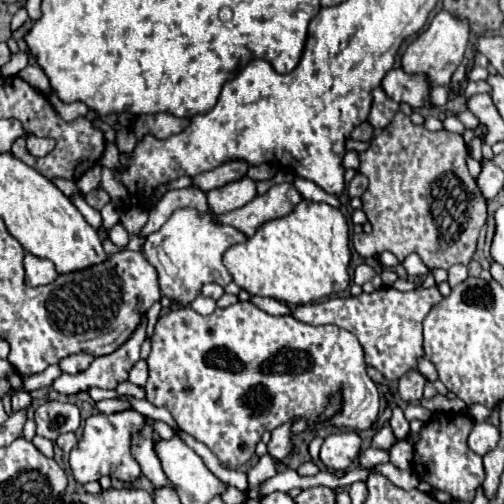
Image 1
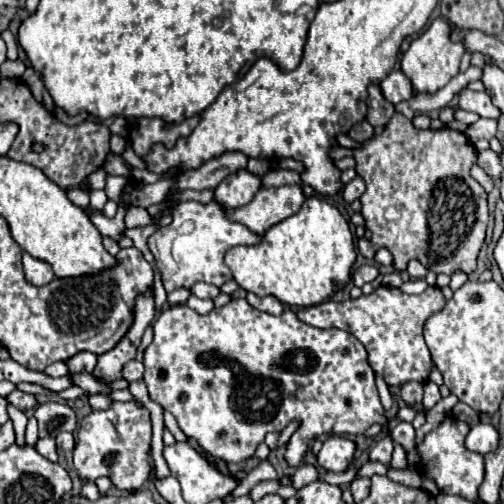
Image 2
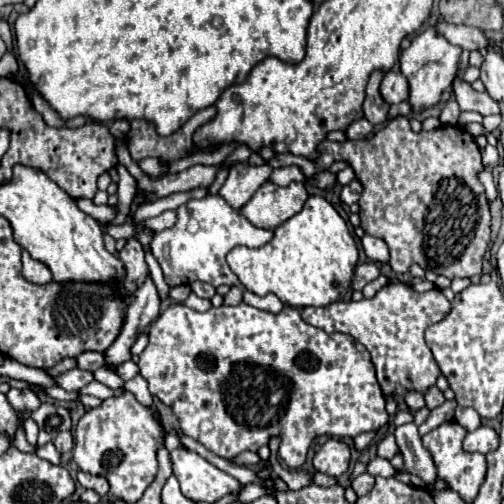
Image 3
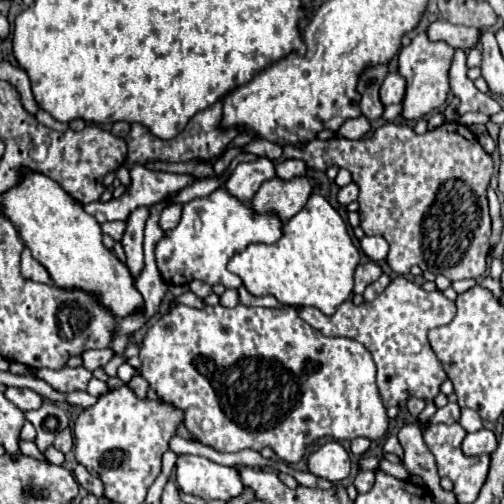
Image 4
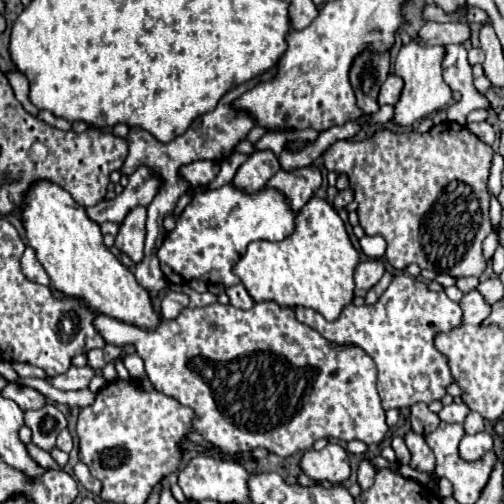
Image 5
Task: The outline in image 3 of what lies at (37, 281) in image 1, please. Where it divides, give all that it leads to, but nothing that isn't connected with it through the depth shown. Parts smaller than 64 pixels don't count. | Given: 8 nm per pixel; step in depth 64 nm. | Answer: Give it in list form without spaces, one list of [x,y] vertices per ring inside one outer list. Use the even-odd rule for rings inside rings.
[[[26,250],[22,252],[22,264],[24,264],[22,274],[24,274],[24,278],[28,282],[34,282],[34,284],[48,284],[48,282],[52,282],[50,268],[46,264],[34,260]]]

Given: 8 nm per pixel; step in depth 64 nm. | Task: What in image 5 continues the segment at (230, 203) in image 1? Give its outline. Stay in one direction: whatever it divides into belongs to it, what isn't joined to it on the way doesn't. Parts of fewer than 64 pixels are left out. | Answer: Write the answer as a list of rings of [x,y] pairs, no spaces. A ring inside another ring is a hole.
[[[254,152],[236,172],[232,184],[246,192],[246,194],[254,194],[258,190],[264,188],[264,184],[280,170],[280,162],[278,158],[270,152]]]

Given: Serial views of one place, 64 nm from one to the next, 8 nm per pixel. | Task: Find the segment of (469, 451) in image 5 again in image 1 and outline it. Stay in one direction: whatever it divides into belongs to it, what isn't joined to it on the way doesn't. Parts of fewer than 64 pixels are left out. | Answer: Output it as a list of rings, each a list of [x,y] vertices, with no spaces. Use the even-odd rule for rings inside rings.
[[[476,422],[476,424],[474,424],[474,430],[470,432],[468,446],[470,446],[476,454],[484,456],[486,452],[490,452],[490,450],[496,448],[498,438],[500,438],[498,428],[494,428],[490,422]]]

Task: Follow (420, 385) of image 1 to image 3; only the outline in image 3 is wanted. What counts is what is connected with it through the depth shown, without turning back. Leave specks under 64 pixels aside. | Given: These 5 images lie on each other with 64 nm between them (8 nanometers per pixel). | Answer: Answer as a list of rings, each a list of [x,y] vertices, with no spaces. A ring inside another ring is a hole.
[[[414,390],[406,392],[404,400],[406,400],[406,404],[408,404],[408,408],[410,408],[412,412],[416,412],[416,410],[420,410],[420,408],[424,406],[424,398],[422,398],[422,394],[420,394],[420,392],[414,392]]]

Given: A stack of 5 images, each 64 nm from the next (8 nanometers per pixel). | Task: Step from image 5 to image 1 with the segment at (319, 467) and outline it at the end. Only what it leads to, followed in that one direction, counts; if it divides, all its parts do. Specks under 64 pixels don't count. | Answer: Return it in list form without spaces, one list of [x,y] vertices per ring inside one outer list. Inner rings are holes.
[[[358,432],[330,434],[320,450],[320,460],[330,470],[346,470],[360,454],[362,438]]]

